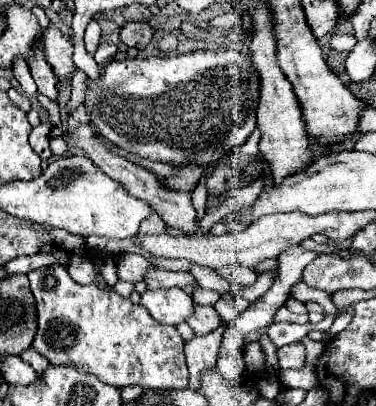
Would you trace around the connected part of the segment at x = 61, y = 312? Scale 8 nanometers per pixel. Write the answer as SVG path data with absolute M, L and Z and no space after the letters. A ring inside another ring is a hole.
M44 266L28 274L32 294L38 306L38 332L32 342L34 350L40 350L50 364L72 364L78 370L96 374L102 382L124 388L138 384L144 390L148 388L186 388L188 386L188 368L184 362L184 340L172 326L164 326L148 314L140 304L134 304L130 298L122 298L114 290L98 288L96 284L82 286L74 282L66 266Z

